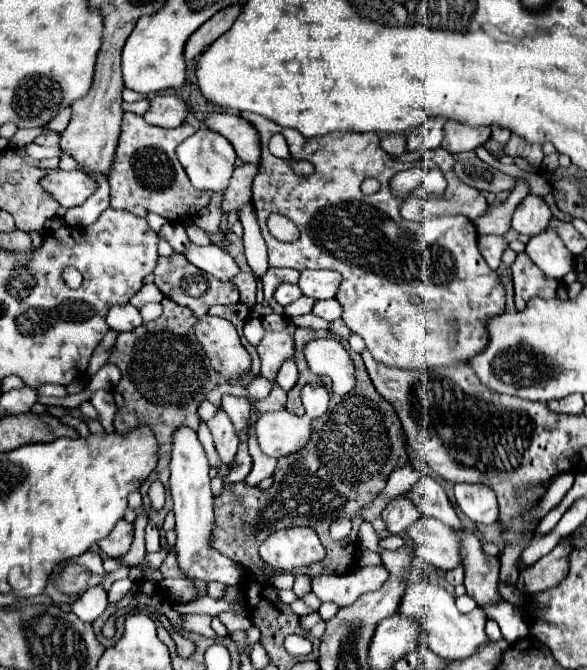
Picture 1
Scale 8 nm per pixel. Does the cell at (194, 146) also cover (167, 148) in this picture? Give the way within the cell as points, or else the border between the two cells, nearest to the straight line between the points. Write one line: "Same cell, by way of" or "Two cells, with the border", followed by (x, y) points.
Two cells, with the border (196, 130), (191, 137), (185, 139), (185, 142), (179, 145), (177, 155), (185, 173), (189, 176), (191, 185), (199, 191), (208, 191), (212, 194)

